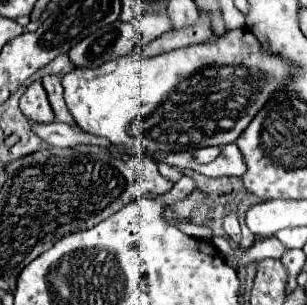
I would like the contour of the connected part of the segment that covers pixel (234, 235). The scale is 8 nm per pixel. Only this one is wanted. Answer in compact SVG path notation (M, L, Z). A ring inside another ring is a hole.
M234 211L234 213L228 213L228 215L224 217L224 231L226 231L226 235L228 235L232 241L240 243L240 225L238 225L236 211Z

